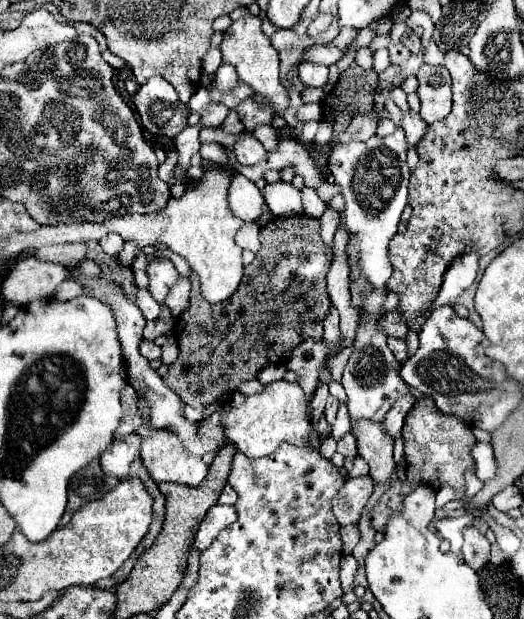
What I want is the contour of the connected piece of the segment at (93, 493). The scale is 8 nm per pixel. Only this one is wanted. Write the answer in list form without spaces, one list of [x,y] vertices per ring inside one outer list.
[[[94,460],[90,466],[86,466],[84,470],[80,470],[72,478],[72,484],[68,488],[68,506],[66,506],[64,518],[70,520],[72,514],[78,508],[82,508],[86,502],[102,498],[102,494],[106,494],[108,490],[112,490],[116,484],[118,484],[118,478],[106,476],[100,470],[98,460]]]

